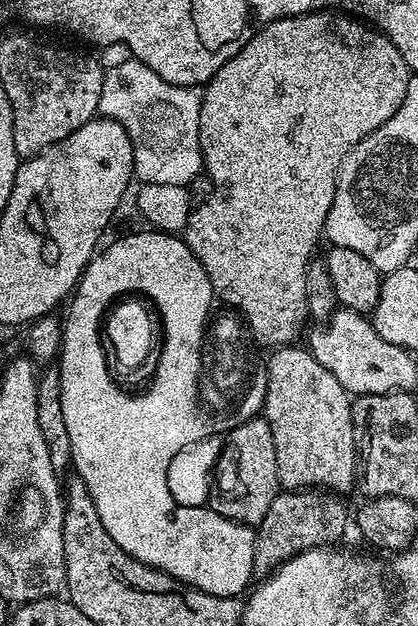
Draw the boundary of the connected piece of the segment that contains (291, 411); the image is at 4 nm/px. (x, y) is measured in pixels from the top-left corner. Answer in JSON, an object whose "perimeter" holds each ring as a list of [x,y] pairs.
{"perimeter":[[[278,347],[270,361],[265,362],[266,410],[264,416],[272,427],[272,443],[276,447],[278,483],[286,491],[333,491],[346,495],[356,485],[356,466],[360,457],[356,452],[356,430],[352,412],[352,397],[346,388],[310,354],[309,348]]]}

